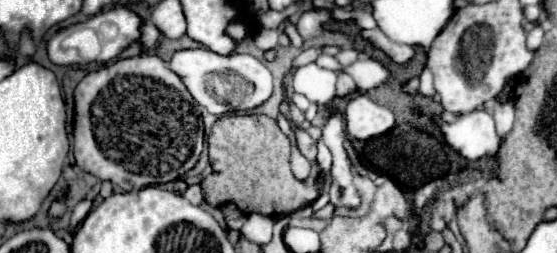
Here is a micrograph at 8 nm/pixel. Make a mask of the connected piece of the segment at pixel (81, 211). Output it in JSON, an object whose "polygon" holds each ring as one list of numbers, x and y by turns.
{"polygon":[[81,200,75,208,73,208,73,214,71,214,71,224,69,224,69,230,75,232,75,228,85,220,85,216,89,214,89,210,93,206,91,200]]}

